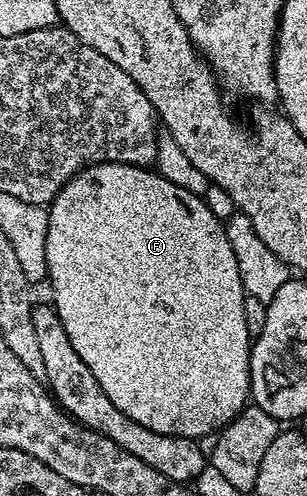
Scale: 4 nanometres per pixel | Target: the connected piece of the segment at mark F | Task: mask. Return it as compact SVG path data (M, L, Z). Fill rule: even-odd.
M106 161L100 165L89 165L76 173L54 199L47 209L49 227L45 235L45 259L47 260L47 281L51 285L53 304L73 343L73 351L81 355L81 363L93 371L93 379L101 383L101 391L109 395L109 400L117 406L117 411L129 419L157 431L161 435L178 437L210 438L216 431L225 428L248 404L251 396L251 347L253 329L247 326L248 298L242 285L241 272L238 271L236 256L226 237L224 222L209 211L198 192L190 193L183 185L174 185L167 177L151 173L150 168L141 165L126 165L116 161Z

